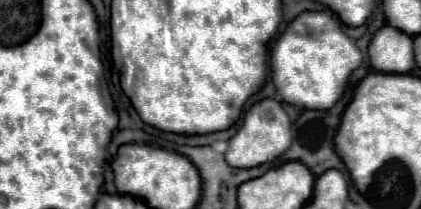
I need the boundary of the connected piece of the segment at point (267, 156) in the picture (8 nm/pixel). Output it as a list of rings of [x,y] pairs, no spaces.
[[[266,98],[258,104],[254,104],[244,118],[242,128],[230,138],[228,150],[226,150],[226,162],[232,168],[256,168],[266,162],[274,162],[280,154],[284,154],[290,148],[292,134],[288,132],[290,118],[282,110],[282,104],[276,98]]]

